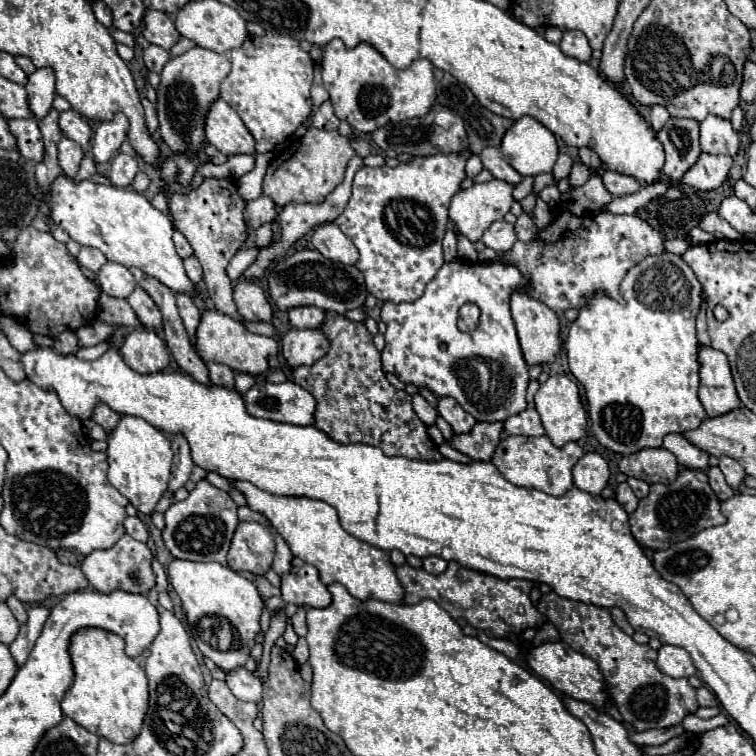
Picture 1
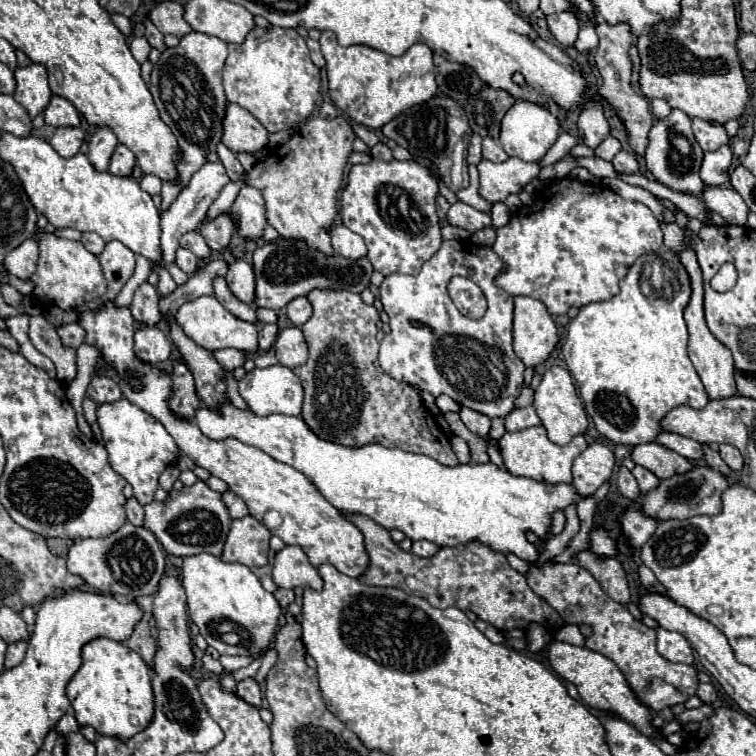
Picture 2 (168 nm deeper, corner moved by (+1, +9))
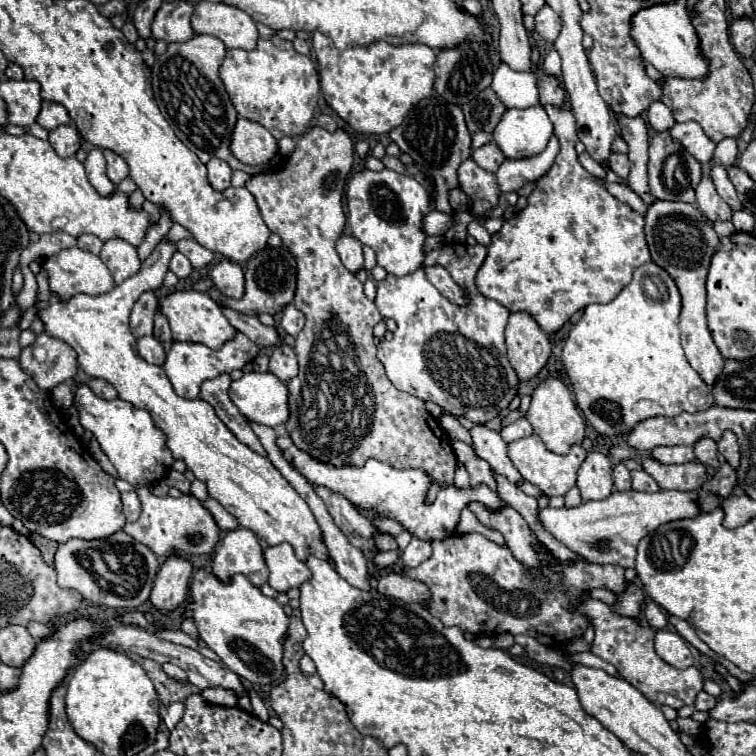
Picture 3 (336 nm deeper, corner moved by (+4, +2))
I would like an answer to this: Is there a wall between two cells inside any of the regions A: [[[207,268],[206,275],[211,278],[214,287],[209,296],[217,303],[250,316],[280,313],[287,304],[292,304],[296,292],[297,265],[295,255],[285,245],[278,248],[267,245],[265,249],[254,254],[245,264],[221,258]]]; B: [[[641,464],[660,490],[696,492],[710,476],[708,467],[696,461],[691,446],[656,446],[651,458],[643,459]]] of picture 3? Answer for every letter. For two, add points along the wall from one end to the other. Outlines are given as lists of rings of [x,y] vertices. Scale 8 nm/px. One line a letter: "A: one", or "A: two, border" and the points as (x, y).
A: two, border (243, 264), (244, 292), (241, 297), (226, 296), (214, 286)
B: two, border (651, 457), (666, 464), (695, 461)

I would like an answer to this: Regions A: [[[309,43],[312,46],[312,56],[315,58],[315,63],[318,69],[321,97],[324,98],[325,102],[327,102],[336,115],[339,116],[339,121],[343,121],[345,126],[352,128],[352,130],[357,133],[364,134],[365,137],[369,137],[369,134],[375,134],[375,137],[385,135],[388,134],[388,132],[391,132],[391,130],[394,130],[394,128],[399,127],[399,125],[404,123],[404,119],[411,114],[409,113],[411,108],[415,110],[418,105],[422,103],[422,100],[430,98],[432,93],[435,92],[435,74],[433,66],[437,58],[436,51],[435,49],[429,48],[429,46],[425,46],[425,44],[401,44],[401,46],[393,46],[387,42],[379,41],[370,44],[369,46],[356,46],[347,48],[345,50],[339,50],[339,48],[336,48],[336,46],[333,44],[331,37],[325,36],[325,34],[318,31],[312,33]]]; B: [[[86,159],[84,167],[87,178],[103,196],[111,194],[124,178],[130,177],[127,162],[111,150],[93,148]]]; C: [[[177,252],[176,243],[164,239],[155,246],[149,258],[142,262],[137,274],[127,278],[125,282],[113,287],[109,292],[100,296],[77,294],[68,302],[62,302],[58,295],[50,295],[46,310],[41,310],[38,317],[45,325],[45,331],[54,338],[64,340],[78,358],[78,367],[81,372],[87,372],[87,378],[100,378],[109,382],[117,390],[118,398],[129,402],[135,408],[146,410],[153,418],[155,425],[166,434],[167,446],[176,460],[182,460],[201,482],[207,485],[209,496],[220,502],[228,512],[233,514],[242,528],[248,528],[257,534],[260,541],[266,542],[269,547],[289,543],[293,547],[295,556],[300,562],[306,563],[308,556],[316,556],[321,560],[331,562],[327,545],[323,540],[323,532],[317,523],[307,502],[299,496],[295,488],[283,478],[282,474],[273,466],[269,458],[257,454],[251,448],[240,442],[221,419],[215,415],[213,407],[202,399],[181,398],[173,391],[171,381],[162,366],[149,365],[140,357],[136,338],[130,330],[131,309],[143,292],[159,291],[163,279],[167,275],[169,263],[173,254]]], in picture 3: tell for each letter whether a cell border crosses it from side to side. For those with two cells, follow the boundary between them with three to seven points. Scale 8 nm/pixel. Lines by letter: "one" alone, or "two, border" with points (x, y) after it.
A: one
B: two, border (104, 150), (106, 176), (116, 186)
C: one

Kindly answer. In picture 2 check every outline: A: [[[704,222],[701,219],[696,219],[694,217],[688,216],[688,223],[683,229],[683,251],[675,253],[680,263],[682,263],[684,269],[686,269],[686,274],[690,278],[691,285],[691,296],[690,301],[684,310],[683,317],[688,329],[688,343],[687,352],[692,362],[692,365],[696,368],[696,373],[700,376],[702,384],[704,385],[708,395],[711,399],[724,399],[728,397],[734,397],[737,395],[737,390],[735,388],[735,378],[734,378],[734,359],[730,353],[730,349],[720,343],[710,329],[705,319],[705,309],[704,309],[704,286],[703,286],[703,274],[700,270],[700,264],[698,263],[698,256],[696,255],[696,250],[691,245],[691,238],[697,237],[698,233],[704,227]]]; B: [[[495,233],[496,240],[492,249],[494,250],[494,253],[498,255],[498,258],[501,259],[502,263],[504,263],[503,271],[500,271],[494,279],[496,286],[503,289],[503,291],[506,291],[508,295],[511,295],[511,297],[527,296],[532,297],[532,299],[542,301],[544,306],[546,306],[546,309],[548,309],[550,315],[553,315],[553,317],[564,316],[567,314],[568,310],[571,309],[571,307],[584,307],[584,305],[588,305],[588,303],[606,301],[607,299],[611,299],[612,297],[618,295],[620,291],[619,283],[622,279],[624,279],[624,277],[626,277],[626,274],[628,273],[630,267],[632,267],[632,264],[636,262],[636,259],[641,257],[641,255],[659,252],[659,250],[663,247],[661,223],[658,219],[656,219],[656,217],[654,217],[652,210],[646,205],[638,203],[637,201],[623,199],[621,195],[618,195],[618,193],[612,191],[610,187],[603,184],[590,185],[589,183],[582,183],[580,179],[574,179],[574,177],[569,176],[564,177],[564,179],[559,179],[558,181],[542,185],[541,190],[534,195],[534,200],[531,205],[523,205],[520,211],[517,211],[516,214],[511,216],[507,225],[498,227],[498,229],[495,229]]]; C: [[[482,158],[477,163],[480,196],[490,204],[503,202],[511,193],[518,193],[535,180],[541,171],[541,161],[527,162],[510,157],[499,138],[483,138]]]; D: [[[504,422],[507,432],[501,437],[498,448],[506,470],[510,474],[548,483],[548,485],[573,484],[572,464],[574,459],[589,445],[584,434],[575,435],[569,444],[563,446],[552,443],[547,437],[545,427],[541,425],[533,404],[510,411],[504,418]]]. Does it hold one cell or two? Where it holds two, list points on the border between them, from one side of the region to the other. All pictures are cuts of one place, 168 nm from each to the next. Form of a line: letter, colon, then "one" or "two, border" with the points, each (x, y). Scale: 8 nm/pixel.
A: one
B: one
C: two, border (508, 155), (501, 161), (483, 159)
D: two, border (540, 424), (528, 426), (522, 430), (507, 432)

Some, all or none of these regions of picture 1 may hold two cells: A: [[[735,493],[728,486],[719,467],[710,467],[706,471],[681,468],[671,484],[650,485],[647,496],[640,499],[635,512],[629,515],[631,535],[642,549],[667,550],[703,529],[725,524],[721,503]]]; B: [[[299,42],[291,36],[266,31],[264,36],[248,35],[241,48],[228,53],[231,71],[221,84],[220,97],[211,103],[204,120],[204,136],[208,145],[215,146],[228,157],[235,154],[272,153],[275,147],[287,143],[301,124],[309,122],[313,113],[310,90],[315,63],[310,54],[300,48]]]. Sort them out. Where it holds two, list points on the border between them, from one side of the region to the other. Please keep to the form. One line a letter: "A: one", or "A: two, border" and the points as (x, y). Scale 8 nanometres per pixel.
A: two, border (706, 471), (708, 486), (720, 504)
B: two, border (220, 96), (238, 115), (246, 127), (254, 141), (255, 153)

